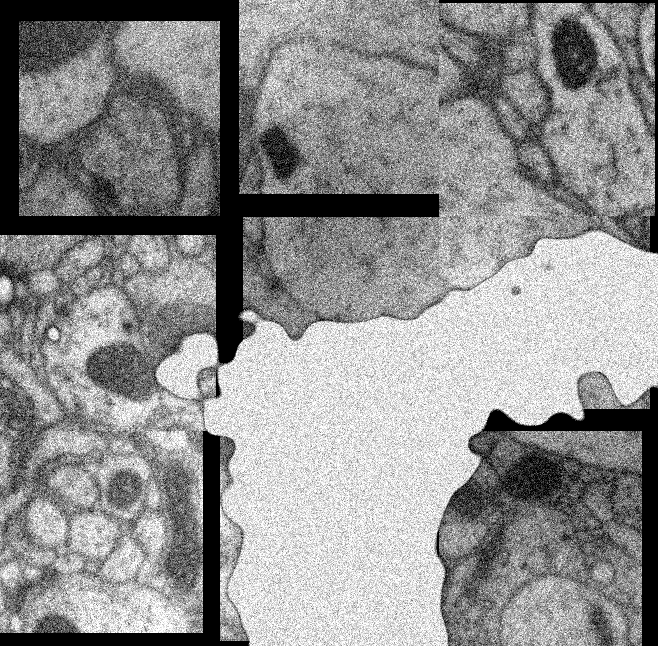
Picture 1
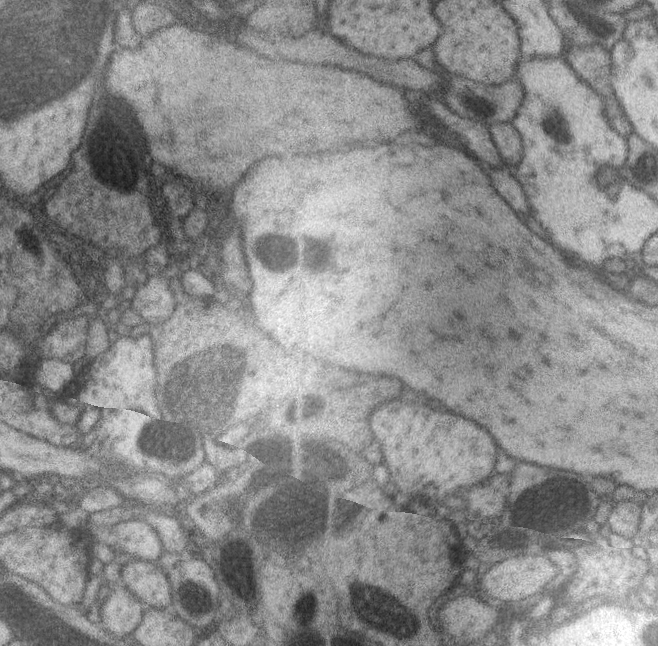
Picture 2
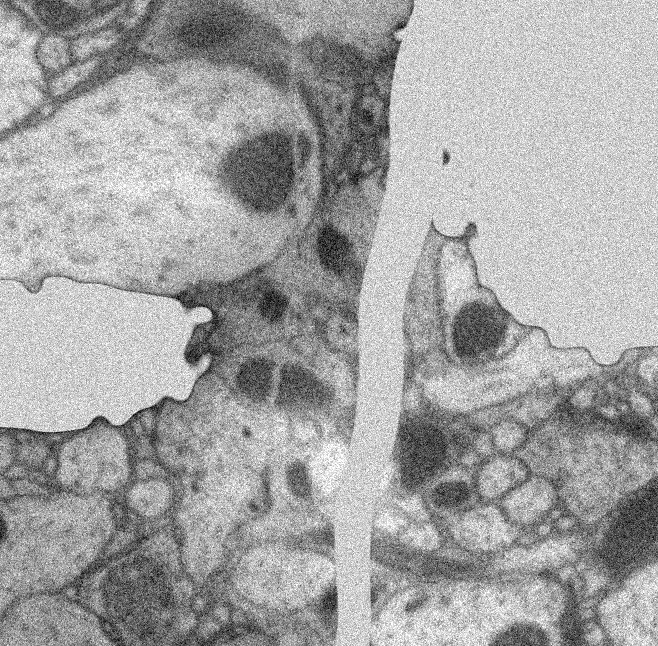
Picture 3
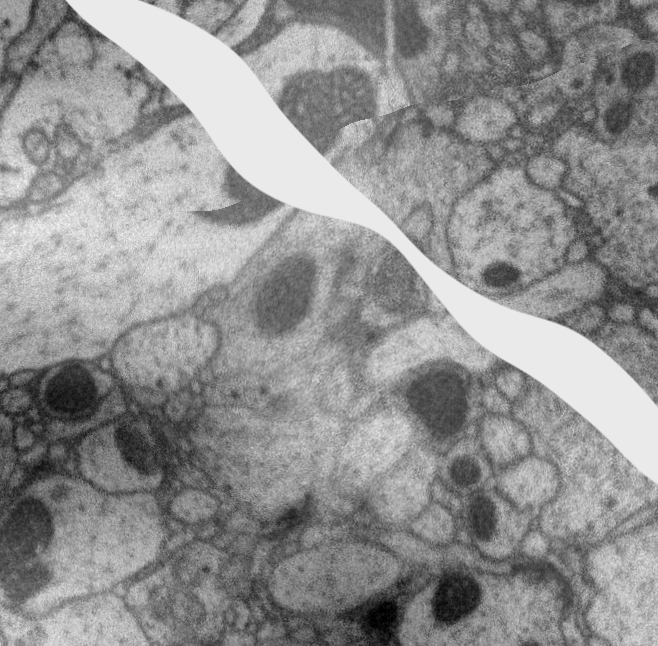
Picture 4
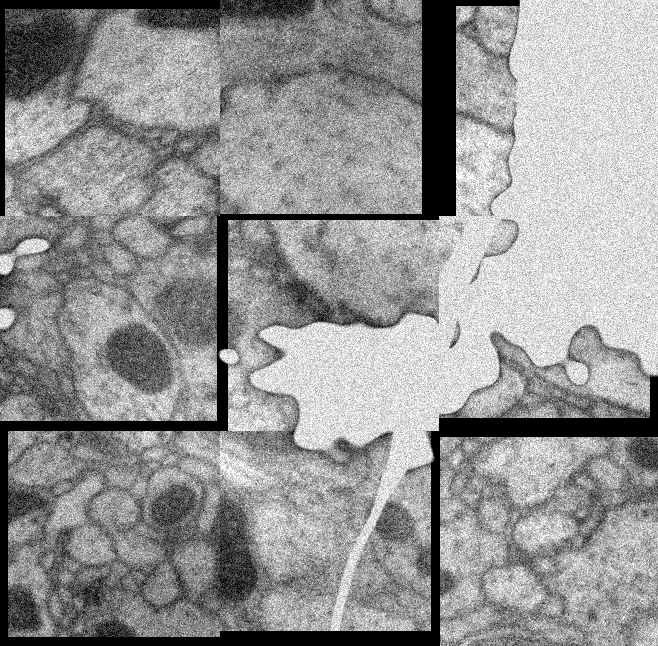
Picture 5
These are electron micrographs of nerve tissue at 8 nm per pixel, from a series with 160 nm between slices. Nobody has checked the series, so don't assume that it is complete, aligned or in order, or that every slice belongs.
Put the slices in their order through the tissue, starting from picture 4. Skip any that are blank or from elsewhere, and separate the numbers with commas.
4, 3, 2, 1, 5

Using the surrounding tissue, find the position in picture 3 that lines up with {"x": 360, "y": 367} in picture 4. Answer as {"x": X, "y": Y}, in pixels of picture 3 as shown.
{"x": 313, "y": 375}

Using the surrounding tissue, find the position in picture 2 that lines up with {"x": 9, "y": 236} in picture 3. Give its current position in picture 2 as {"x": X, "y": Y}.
{"x": 578, "y": 358}

